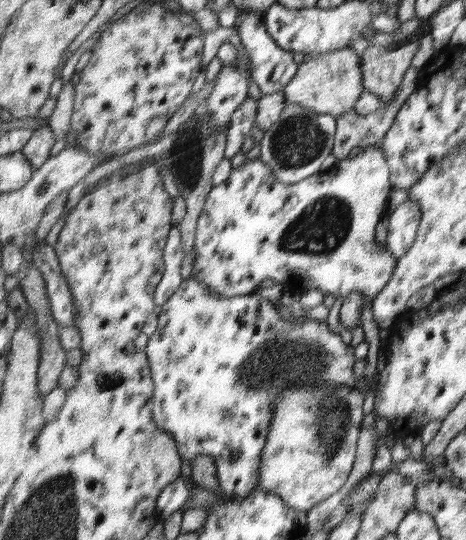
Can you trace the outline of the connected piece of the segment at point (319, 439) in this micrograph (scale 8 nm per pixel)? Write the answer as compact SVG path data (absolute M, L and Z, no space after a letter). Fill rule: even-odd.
M310 383L292 385L283 390L272 403L270 431L263 450L261 468L258 468L256 475L258 481L254 491L276 493L290 508L306 513L318 502L336 494L344 486L354 464L356 442L364 418L362 402L362 393L352 387L316 387L314 383Z

